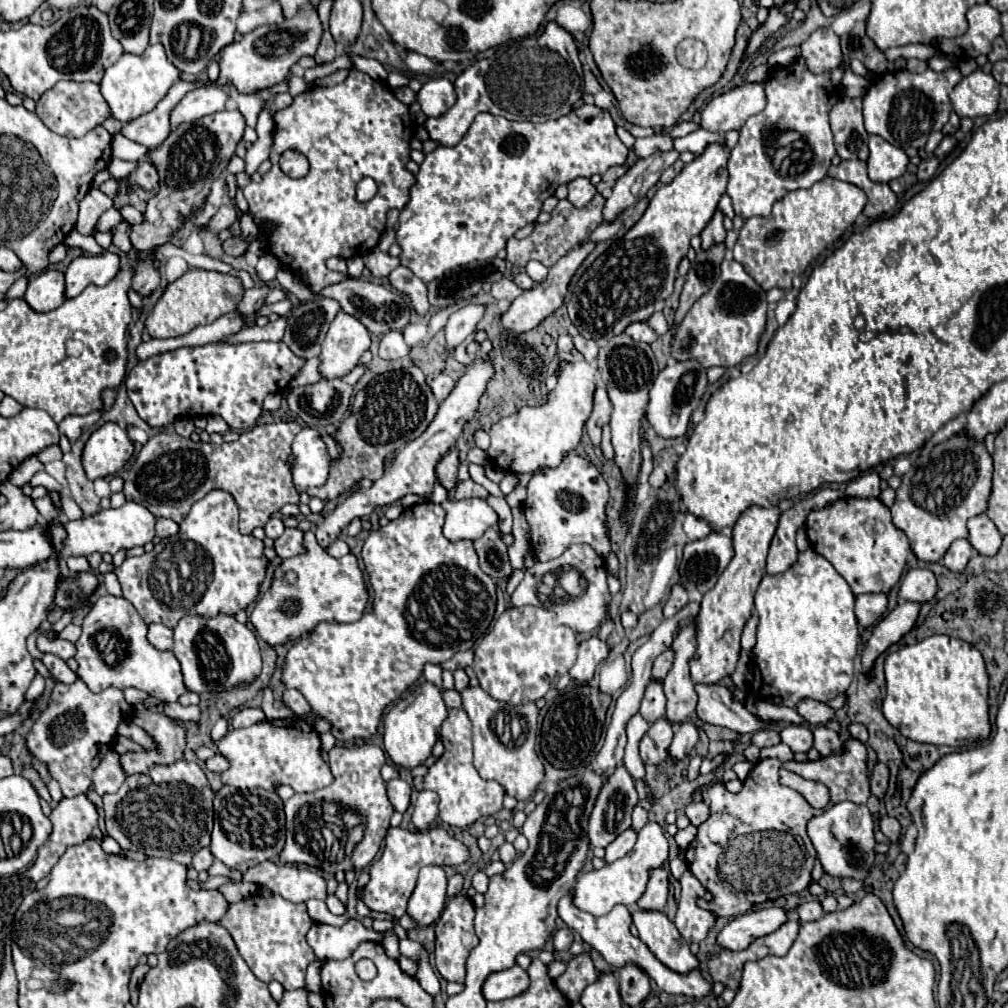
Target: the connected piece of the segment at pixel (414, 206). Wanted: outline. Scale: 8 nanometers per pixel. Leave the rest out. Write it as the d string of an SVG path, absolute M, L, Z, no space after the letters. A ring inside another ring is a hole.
M581 105L579 109L571 111L565 117L559 117L557 121L545 121L545 123L531 123L531 121L507 121L505 117L495 117L491 113L479 113L473 121L473 125L469 127L469 131L465 133L465 137L461 139L459 145L455 147L437 147L433 153L425 155L425 161L421 163L421 169L417 173L417 183L411 187L411 199L405 205L405 209L399 215L399 229L397 229L397 243L401 247L401 265L405 265L407 269L411 269L419 279L423 279L425 283L429 283L431 279L437 279L439 275L447 273L447 271L455 271L461 267L467 266L473 261L479 259L491 259L495 257L507 243L509 237L513 237L519 229L523 229L529 223L537 221L537 215L541 213L541 205L543 201L555 193L555 189L563 183L571 183L577 177L591 177L595 173L603 175L609 167L613 165L625 165L629 149L621 143L621 139L615 133L615 123L611 119L611 115L605 109L599 109L597 105Z

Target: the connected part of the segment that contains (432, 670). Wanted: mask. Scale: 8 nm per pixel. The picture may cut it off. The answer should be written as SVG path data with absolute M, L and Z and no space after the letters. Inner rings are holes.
M427 663L427 665L425 665L425 671L423 671L423 675L425 675L425 679L427 679L427 681L431 681L433 685L441 687L441 667L439 667L439 665Z

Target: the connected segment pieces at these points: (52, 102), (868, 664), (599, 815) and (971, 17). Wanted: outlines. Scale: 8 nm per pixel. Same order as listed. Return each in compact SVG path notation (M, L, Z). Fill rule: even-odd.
M59 81L51 91L43 93L37 101L39 119L55 133L65 137L83 137L93 127L101 125L111 113L109 105L103 99L97 83L75 83L75 81Z
M903 601L873 627L871 639L867 641L867 645L863 649L863 655L861 655L863 673L871 673L873 665L875 665L875 659L915 627L919 607L921 607L919 603Z
M615 767L603 785L589 819L589 839L593 847L607 847L631 825L631 811L637 805L635 781L625 767Z
M989 3L973 5L967 11L969 29L965 35L955 39L939 39L937 47L945 55L953 55L957 59L975 59L979 55L987 55L991 51L991 43L1001 35L999 11L995 11Z

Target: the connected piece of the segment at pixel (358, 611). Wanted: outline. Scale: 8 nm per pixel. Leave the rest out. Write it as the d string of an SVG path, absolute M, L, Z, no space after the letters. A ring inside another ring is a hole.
M311 531L305 533L305 555L297 555L285 559L283 565L275 569L275 579L271 589L257 601L253 613L249 615L255 631L269 645L283 645L287 641L297 641L305 633L313 631L319 623L355 623L363 617L367 605L367 587L363 581L363 573L357 565L353 553L345 557L331 557L323 547L319 547L317 539ZM293 571L297 575L295 583L285 583L283 575Z

